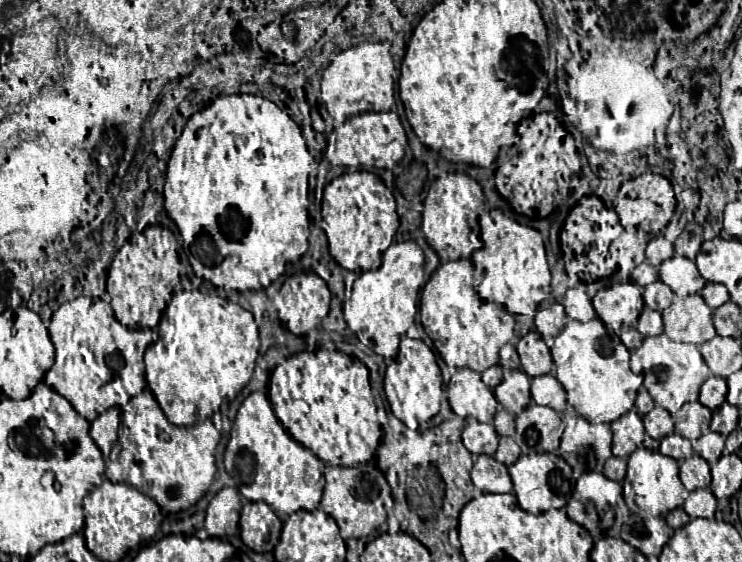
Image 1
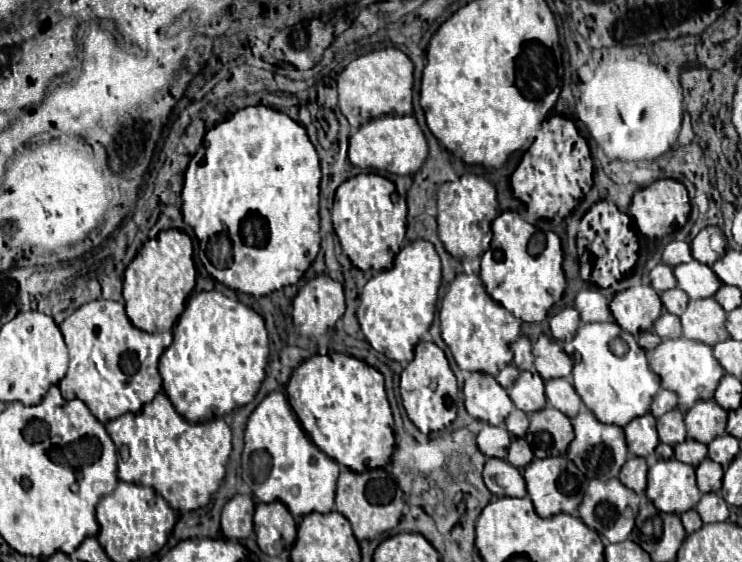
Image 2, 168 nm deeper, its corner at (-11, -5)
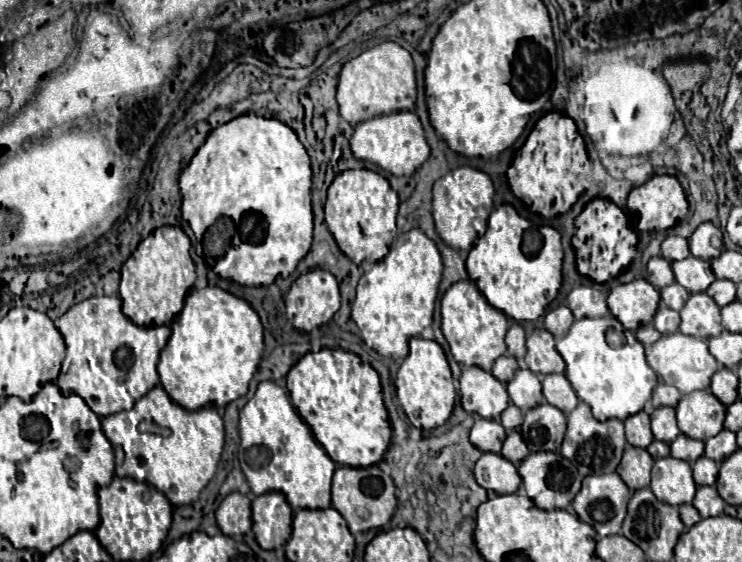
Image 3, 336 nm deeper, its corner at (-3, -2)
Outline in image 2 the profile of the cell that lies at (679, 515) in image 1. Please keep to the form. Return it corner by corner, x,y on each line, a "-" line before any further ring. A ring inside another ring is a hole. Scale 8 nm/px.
688,510
688,512
684,512
680,518
682,518
682,524
684,524
684,528
686,528
688,534
696,532
696,530
704,524
704,522
700,520
700,516
698,516
696,510

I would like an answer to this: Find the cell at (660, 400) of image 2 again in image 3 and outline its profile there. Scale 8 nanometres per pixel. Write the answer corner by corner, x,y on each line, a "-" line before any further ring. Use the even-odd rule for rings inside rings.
658,383
654,393
652,393
652,405
654,409
658,407
676,407
680,401
680,391
672,385
664,385
664,383

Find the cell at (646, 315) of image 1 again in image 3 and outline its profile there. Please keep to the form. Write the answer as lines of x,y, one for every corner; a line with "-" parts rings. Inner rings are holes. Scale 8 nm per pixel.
660,303
658,313
654,315
654,327
662,333
662,335
670,335
676,333
680,325
680,317
674,309
668,309
664,303

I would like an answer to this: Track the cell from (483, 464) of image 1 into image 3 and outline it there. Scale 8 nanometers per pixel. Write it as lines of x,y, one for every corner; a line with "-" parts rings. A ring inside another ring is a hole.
482,453
476,461
474,477
478,485
492,493
518,493
522,485
514,463
504,459
500,453

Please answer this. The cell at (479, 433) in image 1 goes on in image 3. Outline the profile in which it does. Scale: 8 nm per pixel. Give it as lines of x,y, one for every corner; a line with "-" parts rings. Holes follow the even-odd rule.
478,417
474,427
470,429
470,443
478,447
480,451
490,451
490,453
500,453
500,447
504,443
506,431
500,423
494,419
482,419

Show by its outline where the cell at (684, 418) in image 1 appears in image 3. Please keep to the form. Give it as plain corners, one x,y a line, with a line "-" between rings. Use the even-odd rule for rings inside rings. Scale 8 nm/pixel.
710,391
684,395
676,407
676,413
680,431
692,439
706,441
724,429
722,423
726,407

